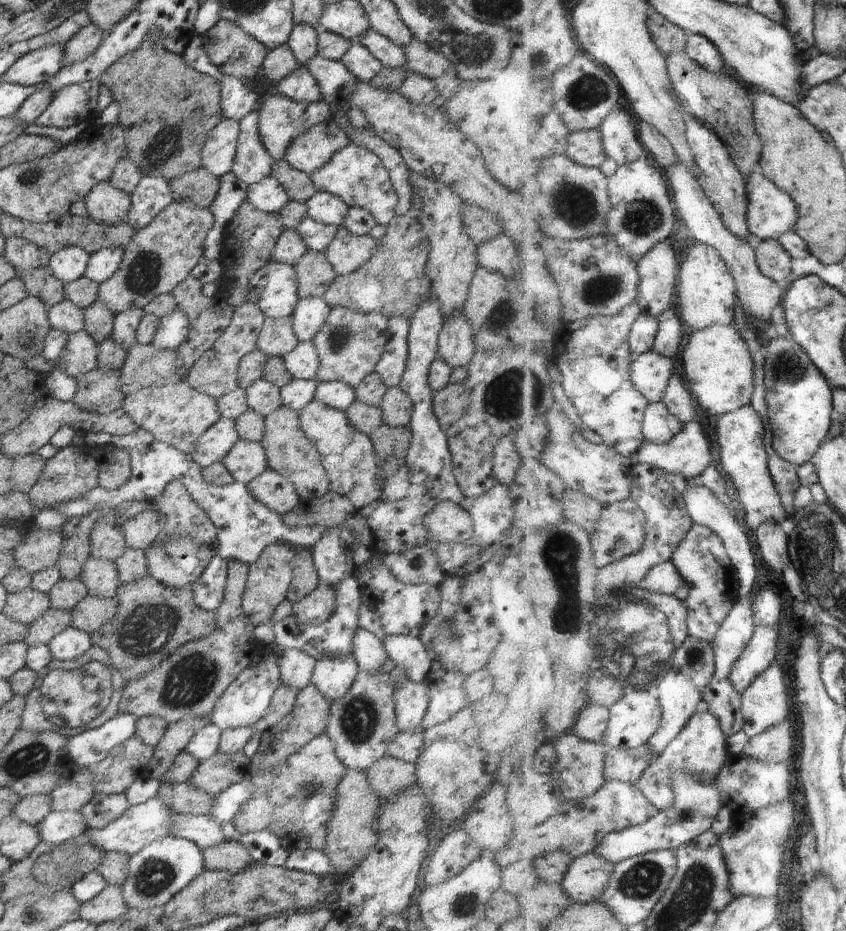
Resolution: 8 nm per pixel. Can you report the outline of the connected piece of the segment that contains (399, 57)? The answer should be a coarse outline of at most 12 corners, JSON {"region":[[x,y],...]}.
{"region":[[370,28],[356,42],[383,66],[406,67],[403,48]]}

